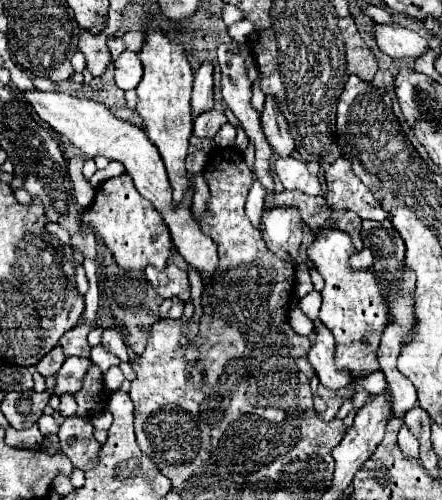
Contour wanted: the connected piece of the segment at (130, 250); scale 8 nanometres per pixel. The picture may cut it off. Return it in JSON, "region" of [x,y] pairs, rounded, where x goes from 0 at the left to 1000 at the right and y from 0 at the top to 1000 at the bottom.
{"region":[[[290,348],[249,356],[217,376],[213,404],[186,428],[186,452],[213,460],[231,476],[276,540],[326,540],[335,528],[357,540],[376,536],[376,520],[389,496],[380,452],[353,416],[317,392]]]}

